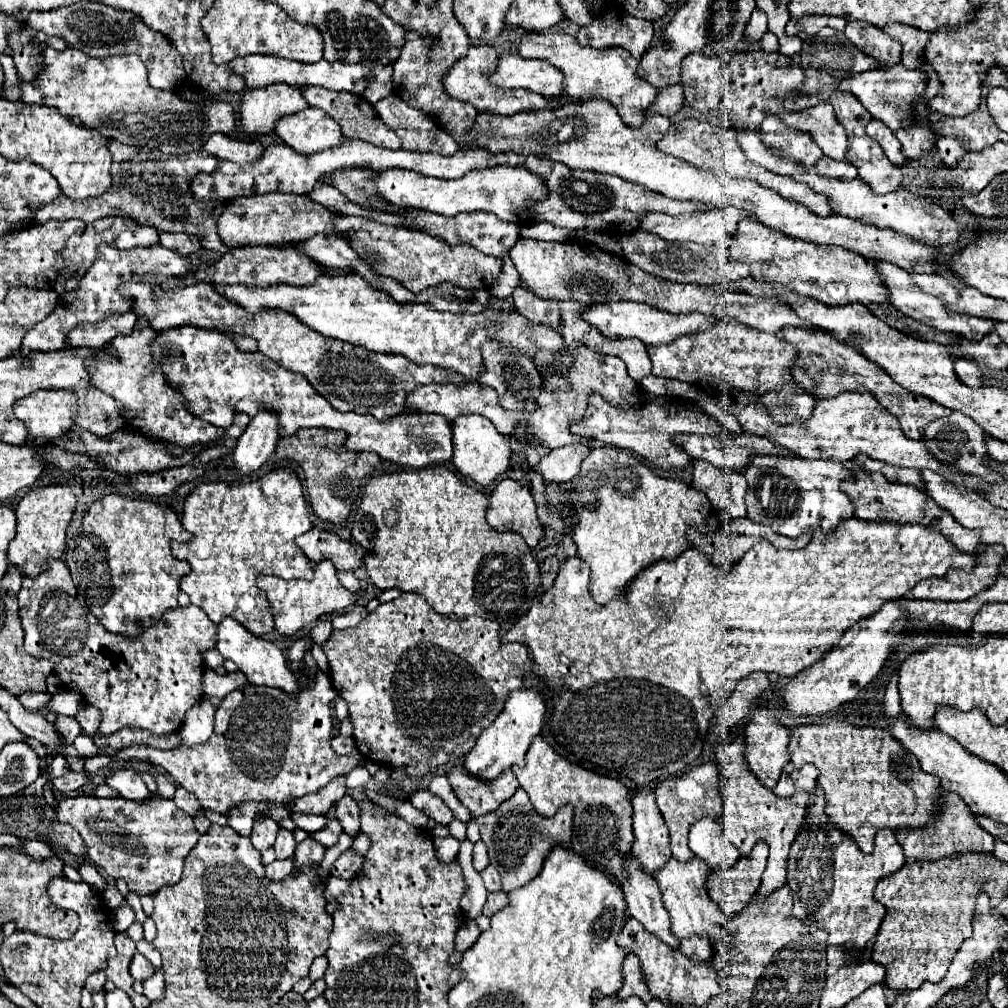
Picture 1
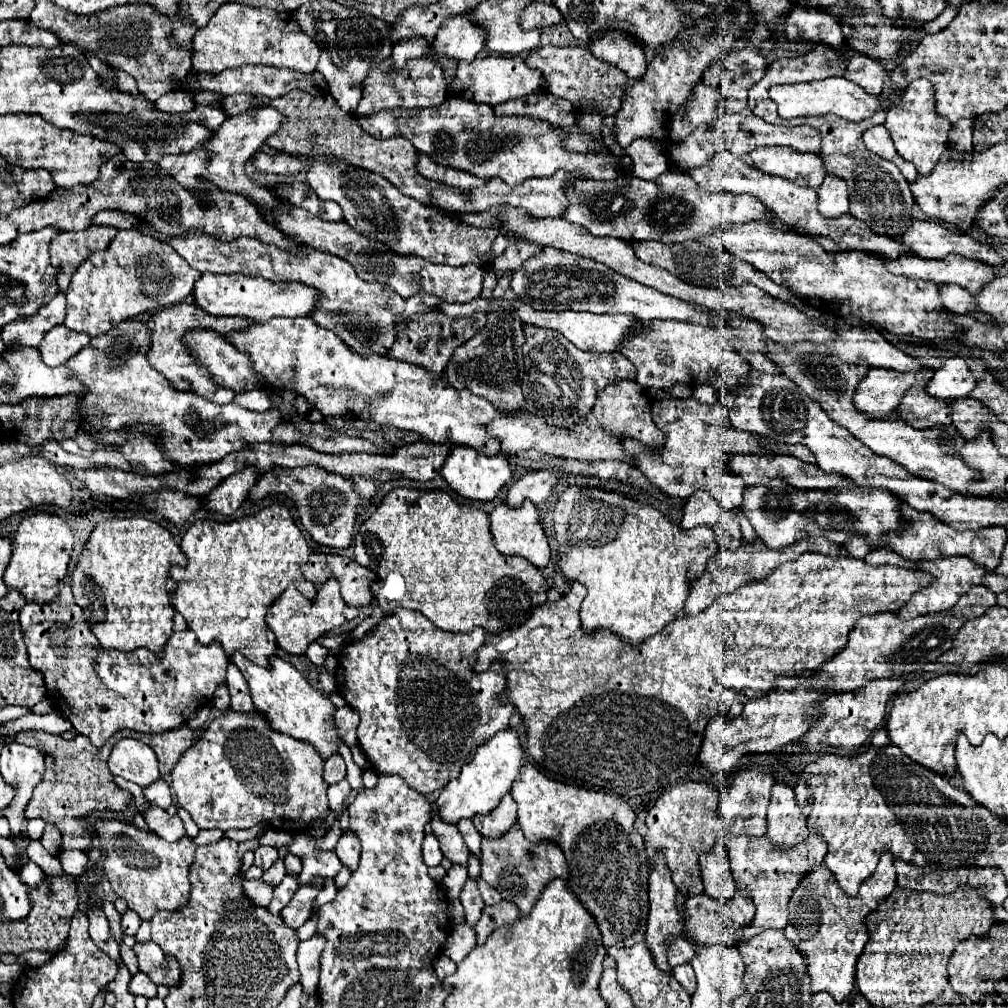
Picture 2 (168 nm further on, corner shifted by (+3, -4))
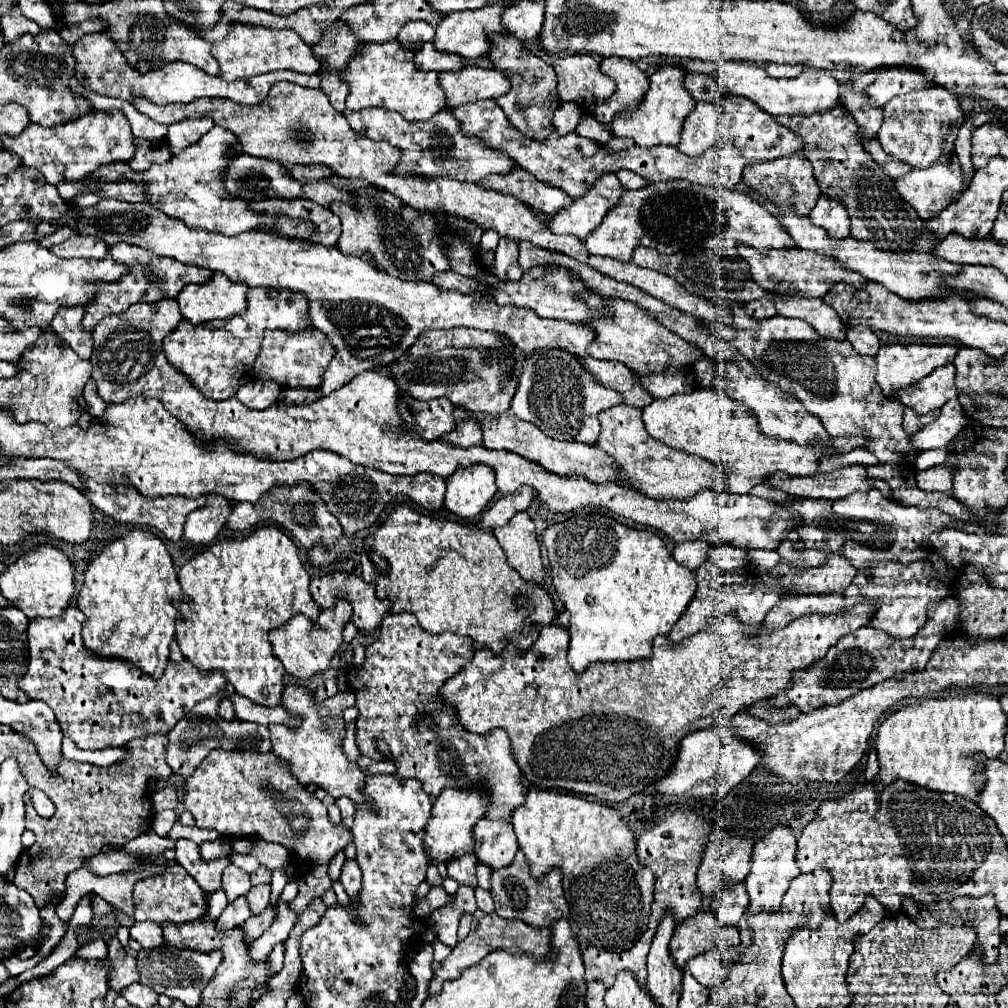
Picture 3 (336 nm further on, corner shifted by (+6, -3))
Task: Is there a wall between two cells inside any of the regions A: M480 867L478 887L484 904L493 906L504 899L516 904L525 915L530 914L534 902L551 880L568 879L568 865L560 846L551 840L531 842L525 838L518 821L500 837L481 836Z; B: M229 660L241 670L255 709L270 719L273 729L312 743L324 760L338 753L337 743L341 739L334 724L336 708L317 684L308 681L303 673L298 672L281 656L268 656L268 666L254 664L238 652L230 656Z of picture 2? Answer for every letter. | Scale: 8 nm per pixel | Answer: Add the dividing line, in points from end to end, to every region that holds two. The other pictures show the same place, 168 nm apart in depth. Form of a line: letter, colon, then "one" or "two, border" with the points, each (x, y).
A: two, border (480, 877), (488, 882), (502, 898)
B: one

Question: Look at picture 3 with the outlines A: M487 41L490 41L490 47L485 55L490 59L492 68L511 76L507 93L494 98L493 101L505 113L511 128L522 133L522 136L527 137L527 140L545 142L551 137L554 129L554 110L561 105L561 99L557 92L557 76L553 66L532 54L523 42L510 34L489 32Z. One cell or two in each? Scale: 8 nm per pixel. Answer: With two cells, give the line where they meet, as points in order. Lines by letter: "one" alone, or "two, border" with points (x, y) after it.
A: one

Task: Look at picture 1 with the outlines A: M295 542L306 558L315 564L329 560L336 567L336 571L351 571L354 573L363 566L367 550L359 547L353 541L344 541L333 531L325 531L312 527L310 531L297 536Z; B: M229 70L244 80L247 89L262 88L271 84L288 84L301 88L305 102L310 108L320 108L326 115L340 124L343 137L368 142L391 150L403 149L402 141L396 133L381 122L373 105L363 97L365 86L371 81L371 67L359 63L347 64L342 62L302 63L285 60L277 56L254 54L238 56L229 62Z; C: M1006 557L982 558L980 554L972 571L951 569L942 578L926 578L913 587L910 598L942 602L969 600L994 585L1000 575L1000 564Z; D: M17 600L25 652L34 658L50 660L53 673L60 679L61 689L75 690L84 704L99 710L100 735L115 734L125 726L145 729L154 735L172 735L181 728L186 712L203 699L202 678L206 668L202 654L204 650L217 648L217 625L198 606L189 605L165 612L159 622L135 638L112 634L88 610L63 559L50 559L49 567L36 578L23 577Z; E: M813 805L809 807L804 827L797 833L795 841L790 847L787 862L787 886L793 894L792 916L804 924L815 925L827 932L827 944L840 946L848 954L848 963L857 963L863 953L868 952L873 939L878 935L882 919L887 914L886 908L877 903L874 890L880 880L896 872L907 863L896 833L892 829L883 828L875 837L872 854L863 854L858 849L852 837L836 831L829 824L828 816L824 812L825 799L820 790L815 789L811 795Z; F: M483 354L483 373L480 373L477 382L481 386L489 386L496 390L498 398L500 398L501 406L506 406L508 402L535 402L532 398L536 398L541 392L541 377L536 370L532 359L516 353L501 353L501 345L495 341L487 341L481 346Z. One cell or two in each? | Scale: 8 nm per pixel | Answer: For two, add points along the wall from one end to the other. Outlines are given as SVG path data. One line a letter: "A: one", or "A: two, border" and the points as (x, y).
A: one
B: two, border (300, 87), (321, 85), (329, 89), (345, 90), (362, 95)
C: one
D: one
E: one
F: one

